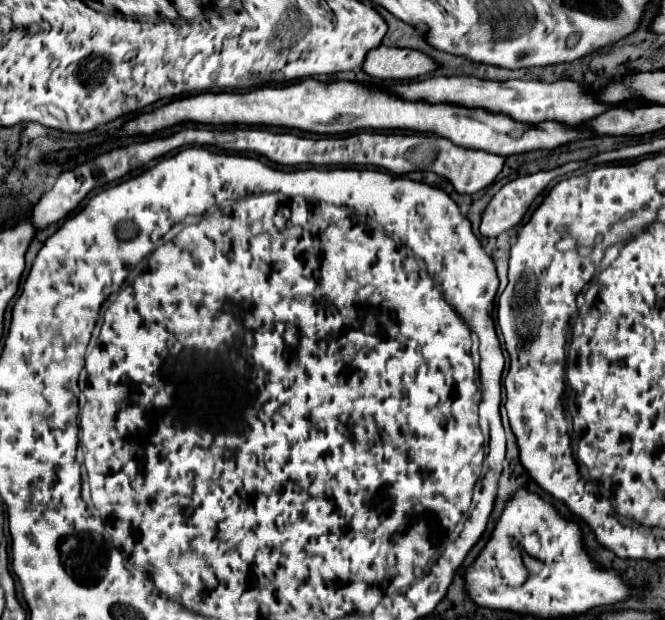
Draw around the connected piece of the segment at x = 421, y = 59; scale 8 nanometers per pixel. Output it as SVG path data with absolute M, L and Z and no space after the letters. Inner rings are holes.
M384 44L368 52L362 70L380 80L412 80L436 70L436 62L418 50L388 48Z

